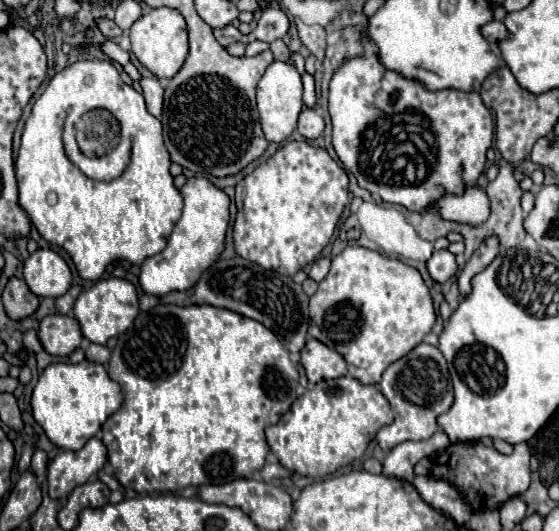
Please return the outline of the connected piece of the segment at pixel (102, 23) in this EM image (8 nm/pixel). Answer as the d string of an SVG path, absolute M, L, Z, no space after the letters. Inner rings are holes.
M96 18L96 28L106 36L106 38L116 38L122 34L122 30L116 26L114 20L108 18Z

